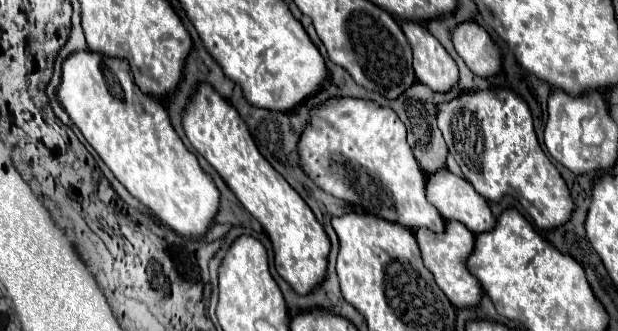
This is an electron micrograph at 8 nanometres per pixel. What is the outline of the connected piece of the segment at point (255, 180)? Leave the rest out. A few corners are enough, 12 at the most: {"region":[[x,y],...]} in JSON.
{"region":[[199,83],[191,145],[263,225],[277,273],[307,295],[329,237],[259,153],[237,109]]}

